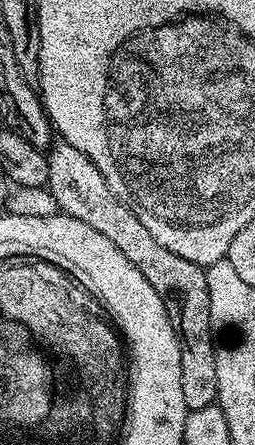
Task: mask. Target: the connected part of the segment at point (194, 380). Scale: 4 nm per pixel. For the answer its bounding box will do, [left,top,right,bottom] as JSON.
[46,140,218,411]

